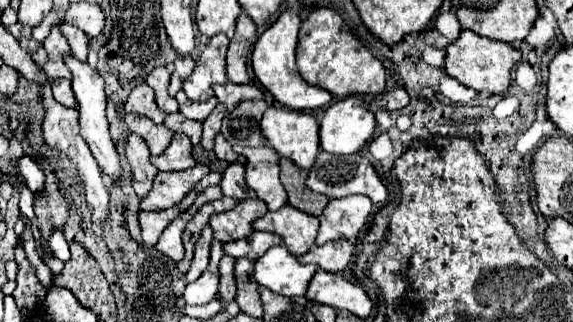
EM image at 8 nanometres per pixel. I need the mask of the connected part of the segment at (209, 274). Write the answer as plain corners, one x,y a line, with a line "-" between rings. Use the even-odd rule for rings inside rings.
211,240
209,246
209,266
201,274
199,280
191,282
183,290
183,300
187,304
207,304
215,300
217,286
219,286
219,258
223,258
223,244

